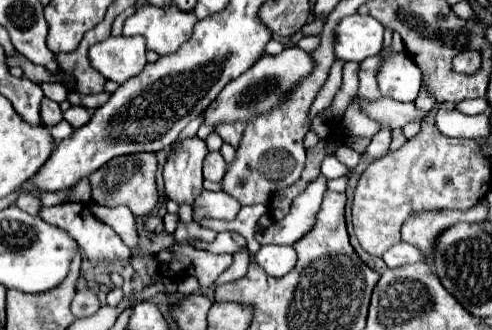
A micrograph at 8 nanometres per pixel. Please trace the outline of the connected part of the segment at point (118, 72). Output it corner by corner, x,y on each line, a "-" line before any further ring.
142,35
110,37
104,43
96,43
94,47
90,47
88,57
106,79
124,83
144,69
146,39

